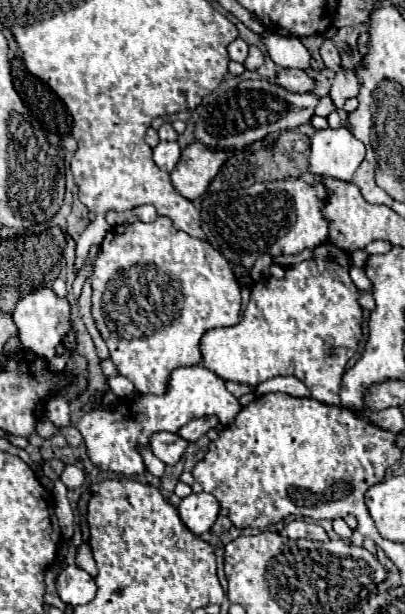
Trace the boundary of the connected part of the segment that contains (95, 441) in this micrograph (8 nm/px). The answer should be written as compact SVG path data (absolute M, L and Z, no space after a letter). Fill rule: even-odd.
M202 364L184 366L174 370L170 376L170 386L162 396L140 396L136 400L122 398L114 410L92 410L88 412L76 428L84 436L84 444L88 450L88 458L100 470L112 470L118 474L140 474L144 470L144 462L136 450L138 444L148 444L154 432L178 432L194 418L202 416L216 416L222 426L234 422L236 414L240 412L238 400L226 390L226 384L220 376L212 370L204 368Z

